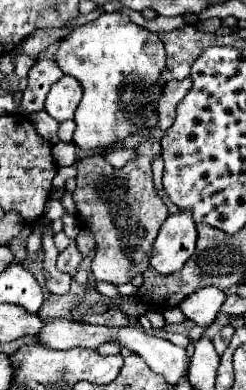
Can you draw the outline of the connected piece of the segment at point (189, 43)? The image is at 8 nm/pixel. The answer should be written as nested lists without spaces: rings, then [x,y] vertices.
[[[186,25],[182,29],[160,33],[160,39],[166,47],[166,67],[162,71],[164,81],[186,79],[190,77],[192,63],[200,57],[200,53],[214,43],[214,35],[200,33],[194,25]]]

